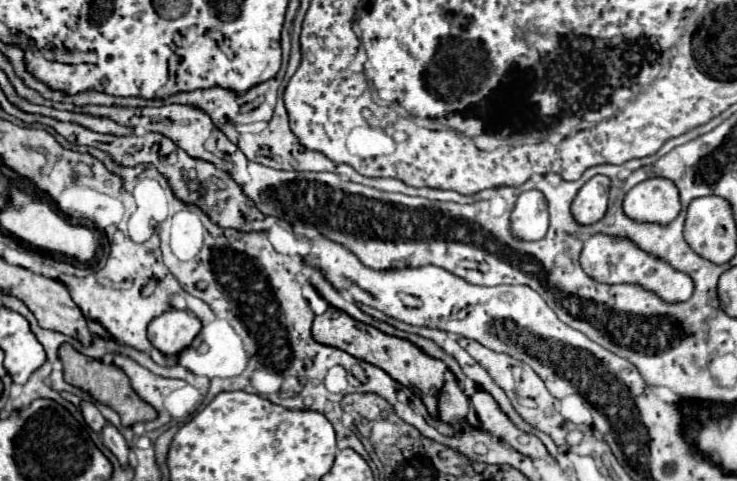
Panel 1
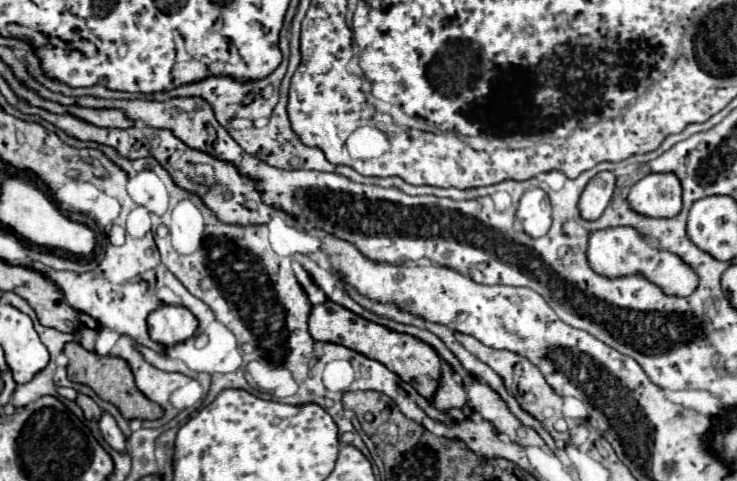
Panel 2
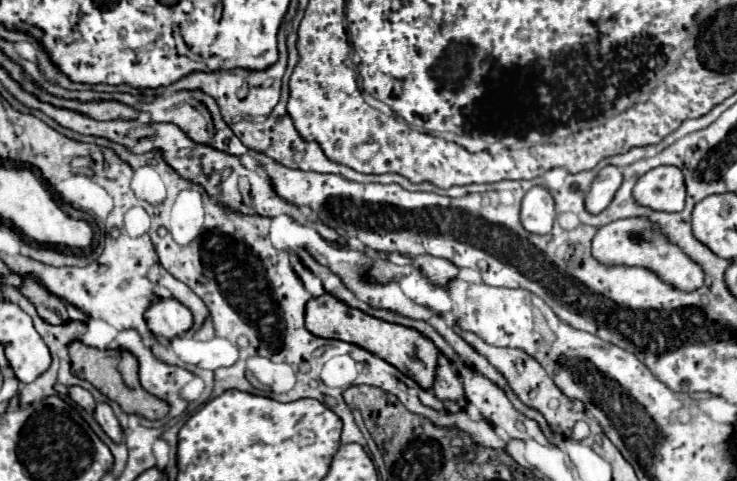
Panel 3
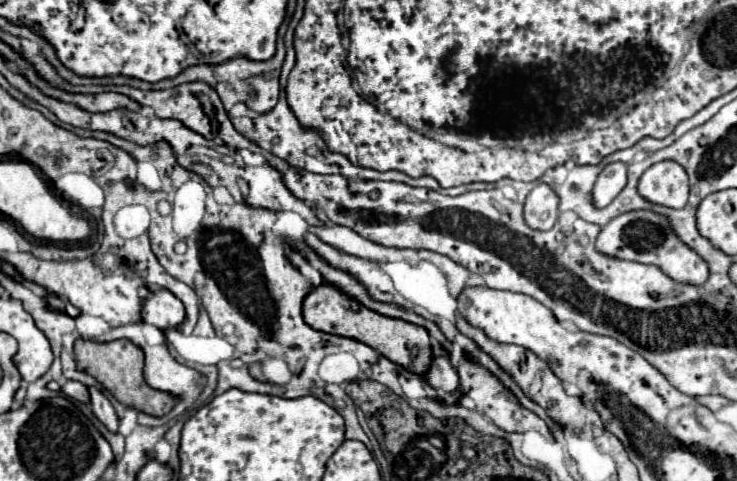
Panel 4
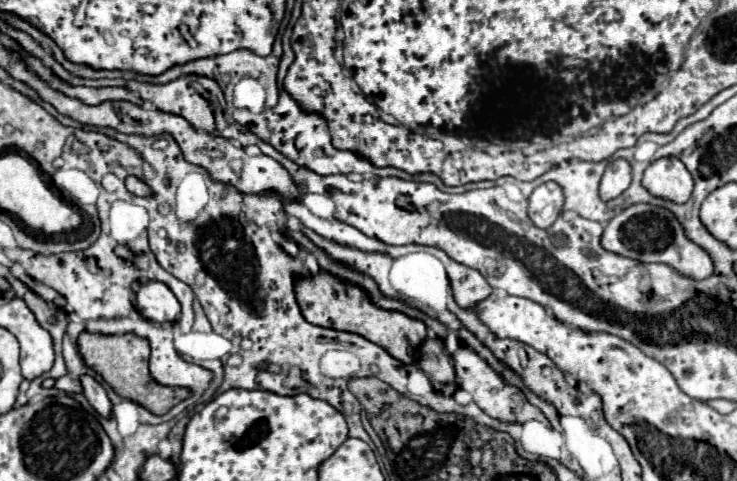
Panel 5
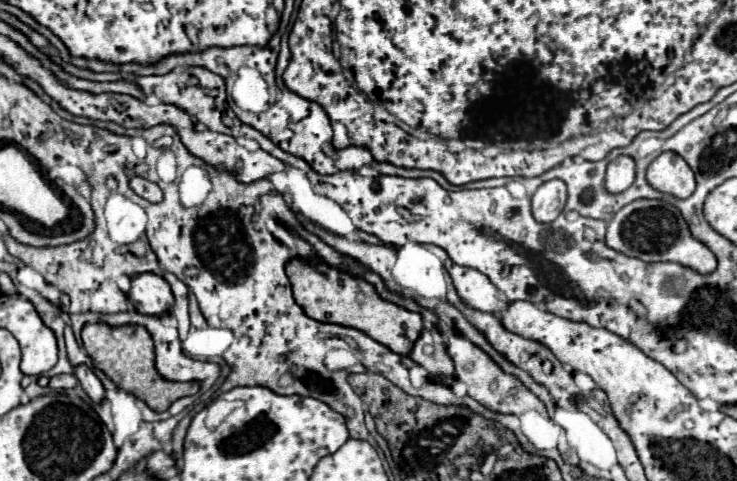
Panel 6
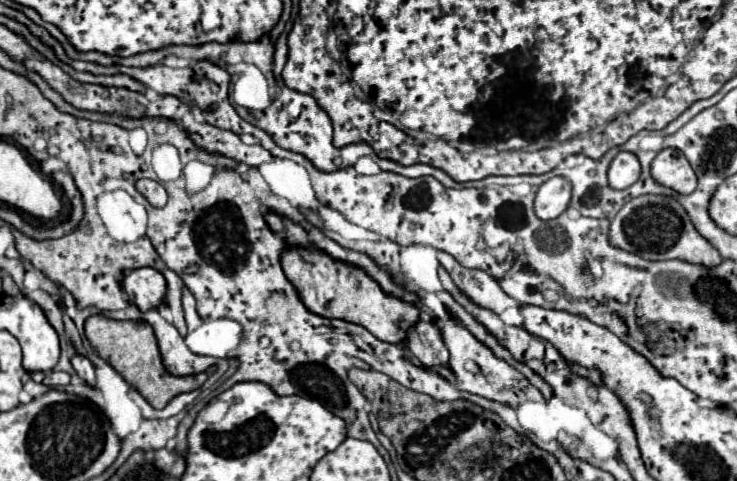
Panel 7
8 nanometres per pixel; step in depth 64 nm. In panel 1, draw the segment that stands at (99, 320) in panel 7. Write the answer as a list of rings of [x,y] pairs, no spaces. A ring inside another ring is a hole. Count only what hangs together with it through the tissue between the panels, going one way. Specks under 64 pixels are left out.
[[[62,344],[60,350],[58,350],[58,356],[60,360],[64,362],[64,380],[72,386],[78,386],[86,392],[90,392],[98,402],[114,408],[120,418],[122,418],[122,424],[124,426],[132,426],[136,422],[146,422],[146,420],[154,420],[158,416],[158,412],[146,404],[144,400],[140,400],[134,392],[134,388],[130,386],[130,380],[128,376],[124,374],[124,370],[120,370],[116,364],[106,364],[102,360],[94,360],[94,358],[88,358],[84,356],[82,352],[78,352],[74,346],[70,344]]]

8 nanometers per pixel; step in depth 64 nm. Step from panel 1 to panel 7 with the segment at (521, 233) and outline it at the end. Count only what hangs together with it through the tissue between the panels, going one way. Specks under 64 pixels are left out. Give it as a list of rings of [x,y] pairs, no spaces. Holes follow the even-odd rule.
[[[562,176],[550,178],[540,186],[536,194],[534,200],[536,216],[542,220],[558,218],[570,206],[570,198],[572,198],[572,184]]]

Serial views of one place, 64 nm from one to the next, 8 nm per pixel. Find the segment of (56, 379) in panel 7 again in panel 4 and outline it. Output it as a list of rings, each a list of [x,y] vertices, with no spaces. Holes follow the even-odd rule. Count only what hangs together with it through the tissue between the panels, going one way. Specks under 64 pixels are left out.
[[[66,380],[62,384],[62,392],[68,396],[68,398],[76,398],[80,402],[88,402],[88,388],[82,384],[82,382],[76,382],[76,380]]]

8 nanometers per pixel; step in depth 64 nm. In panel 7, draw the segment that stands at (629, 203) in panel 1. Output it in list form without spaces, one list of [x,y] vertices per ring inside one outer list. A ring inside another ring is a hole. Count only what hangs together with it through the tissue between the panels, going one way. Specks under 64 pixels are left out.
[[[664,148],[656,154],[652,160],[652,178],[680,194],[690,194],[696,190],[696,174],[686,156],[676,148]]]

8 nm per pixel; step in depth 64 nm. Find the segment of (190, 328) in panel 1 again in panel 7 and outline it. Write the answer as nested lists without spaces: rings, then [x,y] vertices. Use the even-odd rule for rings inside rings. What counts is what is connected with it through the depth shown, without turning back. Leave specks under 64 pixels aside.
[[[142,266],[142,268],[128,270],[124,274],[122,290],[128,294],[130,302],[144,312],[150,308],[158,308],[164,302],[166,280],[158,270],[150,266]]]

